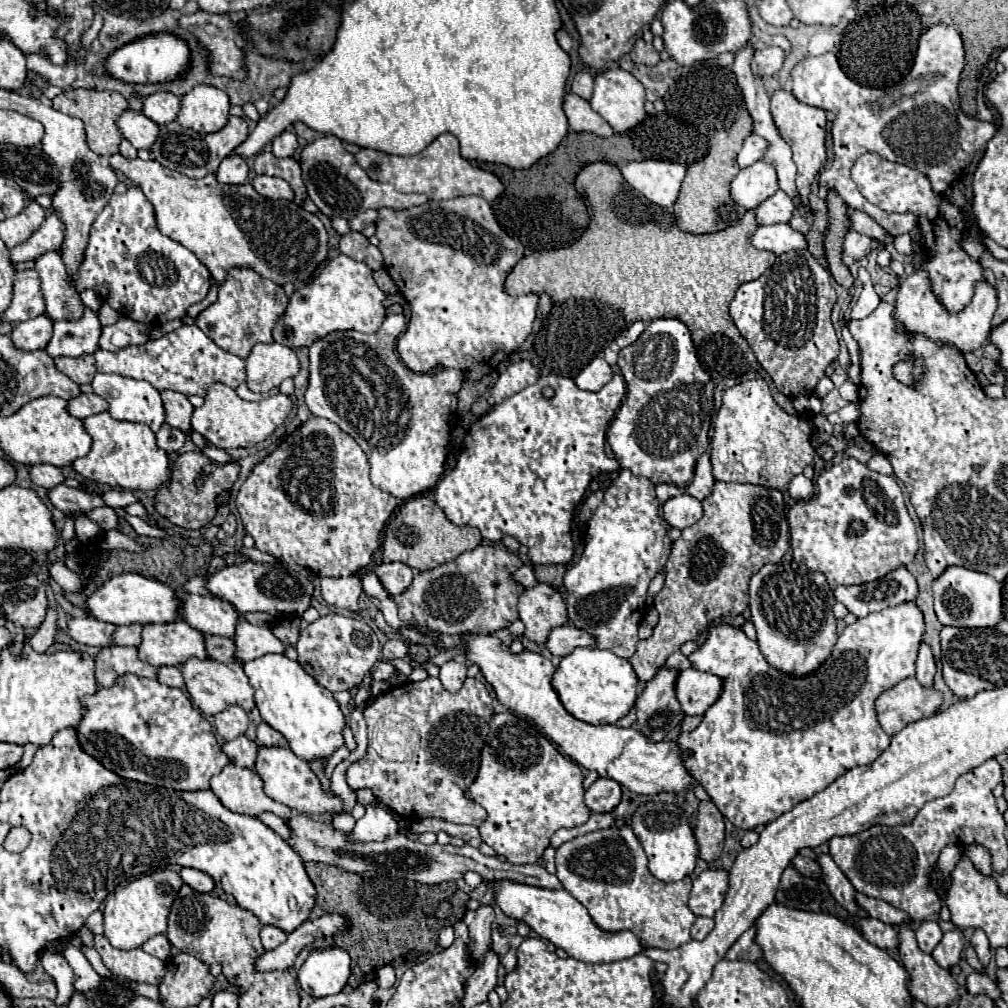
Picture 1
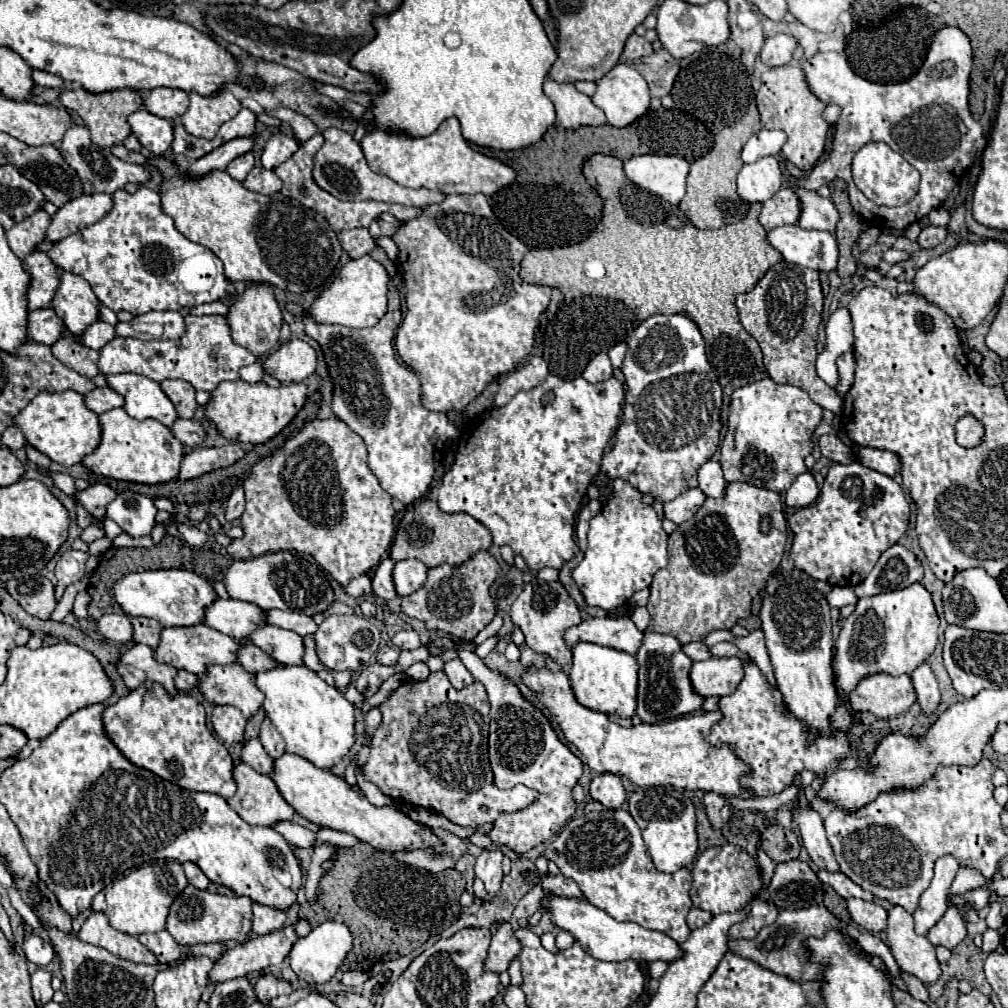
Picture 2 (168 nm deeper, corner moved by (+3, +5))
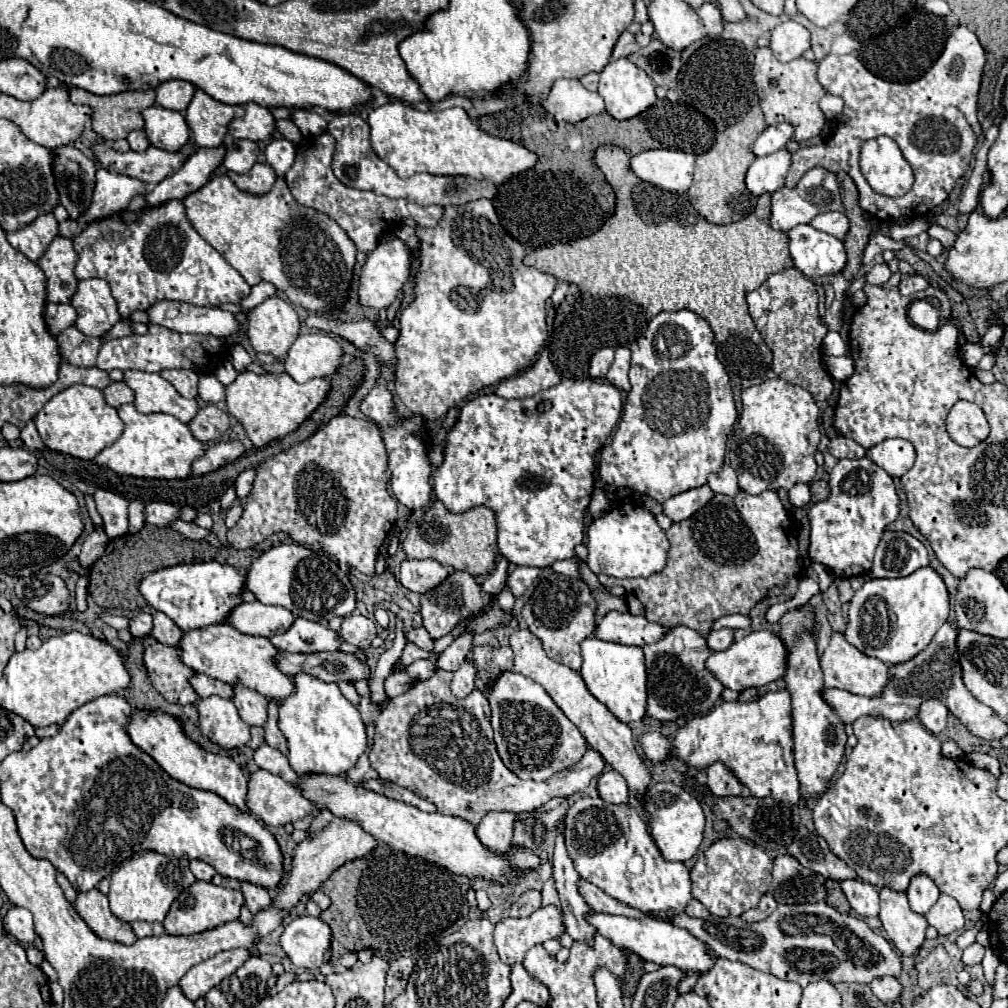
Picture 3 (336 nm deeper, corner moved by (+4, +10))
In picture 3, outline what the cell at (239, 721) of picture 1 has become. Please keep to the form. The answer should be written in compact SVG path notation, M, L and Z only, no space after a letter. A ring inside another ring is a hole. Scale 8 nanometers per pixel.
M206 697L198 703L200 731L224 749L242 747L250 741L250 727L240 719L234 703L222 697Z

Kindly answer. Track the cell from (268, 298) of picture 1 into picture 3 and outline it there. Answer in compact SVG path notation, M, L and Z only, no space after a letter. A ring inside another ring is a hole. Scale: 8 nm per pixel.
M278 295L264 299L248 311L248 339L256 353L272 353L284 359L298 337L300 319L296 311Z

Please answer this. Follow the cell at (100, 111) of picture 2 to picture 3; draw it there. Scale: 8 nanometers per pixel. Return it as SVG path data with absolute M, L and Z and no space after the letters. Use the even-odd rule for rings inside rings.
M72 87L70 89L70 101L76 103L76 105L88 105L92 107L92 129L106 141L116 141L116 139L126 139L130 131L134 129L142 129L144 127L144 121L140 117L142 109L144 107L150 107L154 105L154 89L150 91L124 91L124 93L116 93L116 95L94 95L94 93L88 93L84 89L78 89L78 87Z

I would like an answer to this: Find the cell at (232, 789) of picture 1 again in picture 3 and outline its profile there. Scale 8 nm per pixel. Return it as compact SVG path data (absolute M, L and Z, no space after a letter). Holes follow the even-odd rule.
M264 769L250 773L246 807L266 825L276 827L284 823L294 823L296 819L314 813L312 803L304 799L294 785Z

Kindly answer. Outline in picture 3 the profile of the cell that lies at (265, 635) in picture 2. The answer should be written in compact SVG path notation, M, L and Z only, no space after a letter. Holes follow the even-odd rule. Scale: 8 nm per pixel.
M298 617L288 631L284 633L276 633L272 637L268 637L270 643L274 643L274 647L278 647L280 651L288 651L288 653L318 653L318 651L336 651L342 641L338 639L338 635L314 621L306 621L302 617Z

